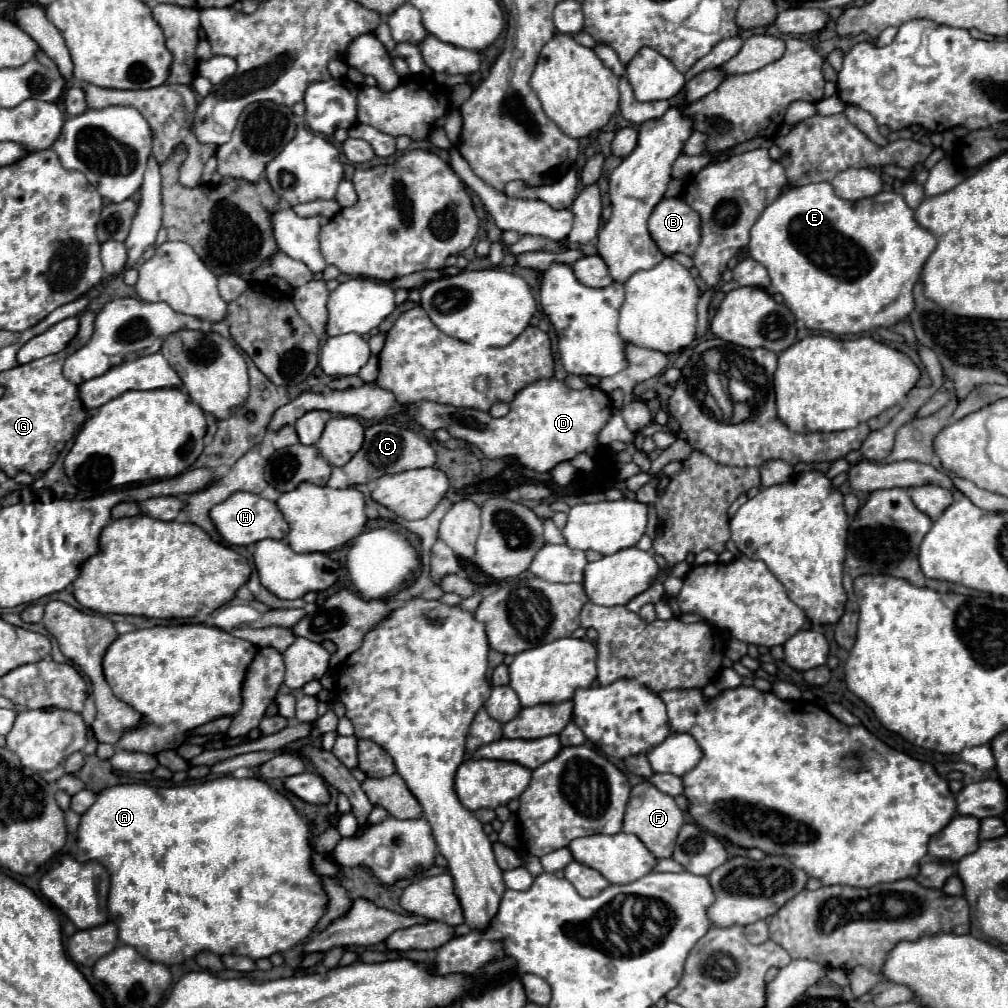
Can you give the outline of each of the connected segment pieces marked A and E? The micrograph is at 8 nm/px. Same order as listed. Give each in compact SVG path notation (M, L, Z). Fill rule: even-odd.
M222 776L208 782L198 784L173 785L170 787L152 787L144 784L122 784L106 788L98 794L98 800L92 804L88 812L82 814L82 822L78 828L78 850L74 852L78 862L96 860L110 872L110 894L108 894L108 910L110 920L118 926L118 936L124 944L134 946L142 956L160 964L176 964L188 958L194 958L202 950L210 950L218 956L222 954L240 954L252 960L268 958L276 952L286 952L296 944L304 942L318 920L324 916L328 906L328 894L322 888L320 876L316 876L312 866L312 846L310 846L310 828L308 822L296 812L292 802L272 790L260 778L232 778Z
M818 182L818 184L796 186L788 192L784 192L776 202L772 202L762 212L762 216L752 226L748 254L768 270L768 274L772 278L772 292L780 292L784 296L784 304L788 308L792 308L792 314L794 314L796 320L795 326L798 330L807 329L812 332L827 332L840 336L840 334L862 334L862 332L868 332L872 328L880 328L880 326L890 328L896 322L900 322L902 318L908 318L912 308L914 308L912 288L918 282L920 270L922 270L926 258L934 252L934 248L936 248L936 238L926 228L920 228L920 224L914 218L914 210L904 202L902 194L898 194L898 192L880 192L872 198L848 202L848 200L842 200L842 198L834 196L834 190L828 182Z

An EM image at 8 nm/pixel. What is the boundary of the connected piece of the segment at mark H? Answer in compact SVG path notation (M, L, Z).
M252 492L232 494L228 500L214 506L210 516L212 516L212 522L216 524L220 536L224 538L224 542L228 542L232 546L248 546L248 544L260 542L264 538L284 540L288 536L288 522L284 520L278 506L272 500L266 500Z

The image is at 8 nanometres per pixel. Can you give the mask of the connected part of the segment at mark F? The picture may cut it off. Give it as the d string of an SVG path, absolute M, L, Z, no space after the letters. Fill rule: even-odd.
M644 780L642 784L634 786L630 792L630 800L626 806L626 816L624 816L624 832L636 834L644 846L656 856L656 858L670 858L674 852L674 844L676 844L676 836L684 824L686 816L684 812L676 806L674 798L660 792L658 788L652 788L652 784L648 784L648 780Z

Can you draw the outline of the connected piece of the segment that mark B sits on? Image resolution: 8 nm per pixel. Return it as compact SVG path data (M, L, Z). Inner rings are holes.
M664 198L654 208L648 230L664 256L678 252L694 256L700 244L700 214L682 198Z

